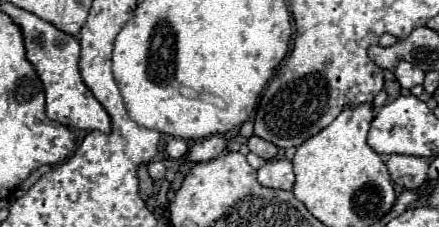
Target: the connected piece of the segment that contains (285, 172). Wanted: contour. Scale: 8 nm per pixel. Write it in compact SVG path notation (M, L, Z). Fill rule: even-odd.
M276 160L258 170L258 182L268 188L280 188L280 190L292 190L294 186L294 172L290 160Z

